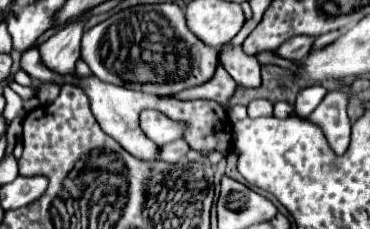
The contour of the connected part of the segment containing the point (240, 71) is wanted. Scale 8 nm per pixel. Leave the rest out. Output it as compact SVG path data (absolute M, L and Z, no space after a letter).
M223 47L219 55L221 63L227 67L227 73L243 87L259 87L261 83L261 65L255 57L243 53L241 47Z

